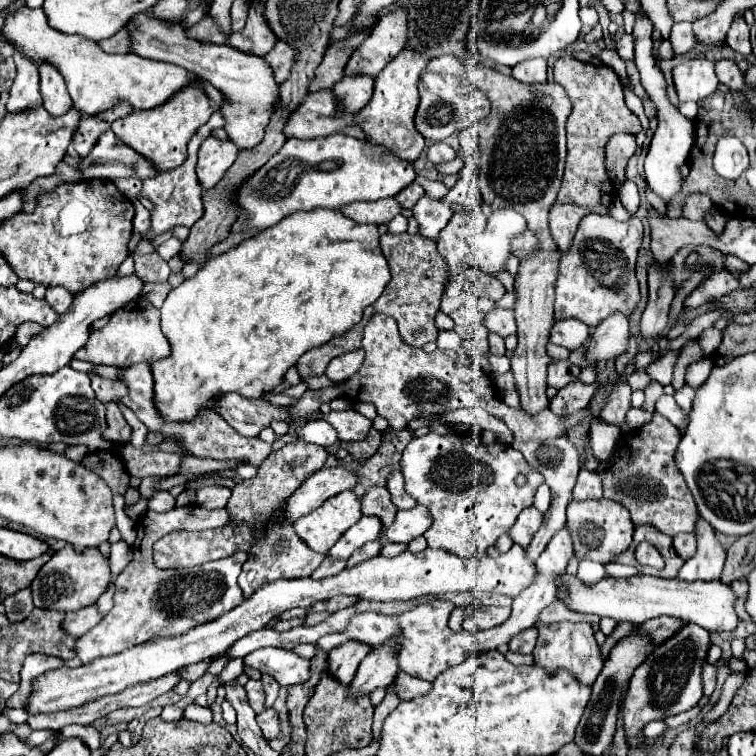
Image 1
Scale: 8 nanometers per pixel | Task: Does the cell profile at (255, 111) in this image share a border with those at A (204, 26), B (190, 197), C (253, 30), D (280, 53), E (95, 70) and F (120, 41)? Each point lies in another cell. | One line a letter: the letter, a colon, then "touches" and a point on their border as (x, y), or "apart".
A: touches (201, 41)
B: touches (223, 116)
C: touches (241, 51)
D: touches (270, 71)
E: touches (188, 71)
F: touches (131, 38)

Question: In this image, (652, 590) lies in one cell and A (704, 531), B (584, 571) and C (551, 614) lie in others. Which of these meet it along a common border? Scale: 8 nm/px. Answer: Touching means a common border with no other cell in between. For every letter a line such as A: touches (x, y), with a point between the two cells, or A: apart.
A: touches (697, 579)
B: touches (588, 583)
C: touches (576, 611)

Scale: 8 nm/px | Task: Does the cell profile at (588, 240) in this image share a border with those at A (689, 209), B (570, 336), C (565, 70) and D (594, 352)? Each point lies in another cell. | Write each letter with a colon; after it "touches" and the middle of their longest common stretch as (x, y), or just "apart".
A: apart
B: touches (574, 317)
C: touches (577, 227)
D: touches (611, 315)

